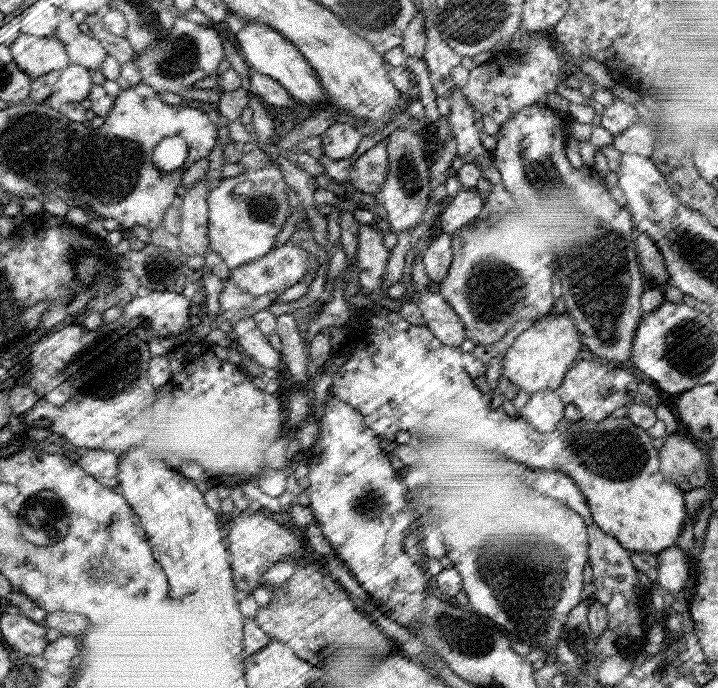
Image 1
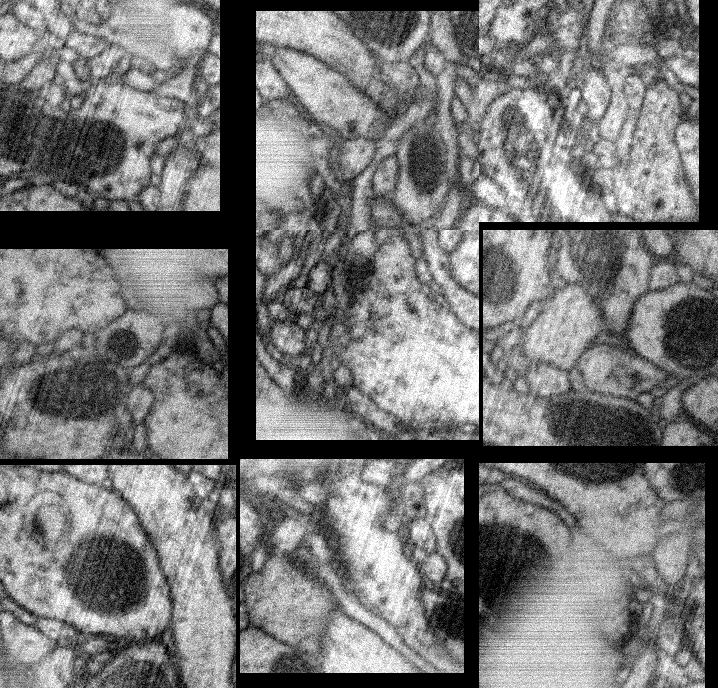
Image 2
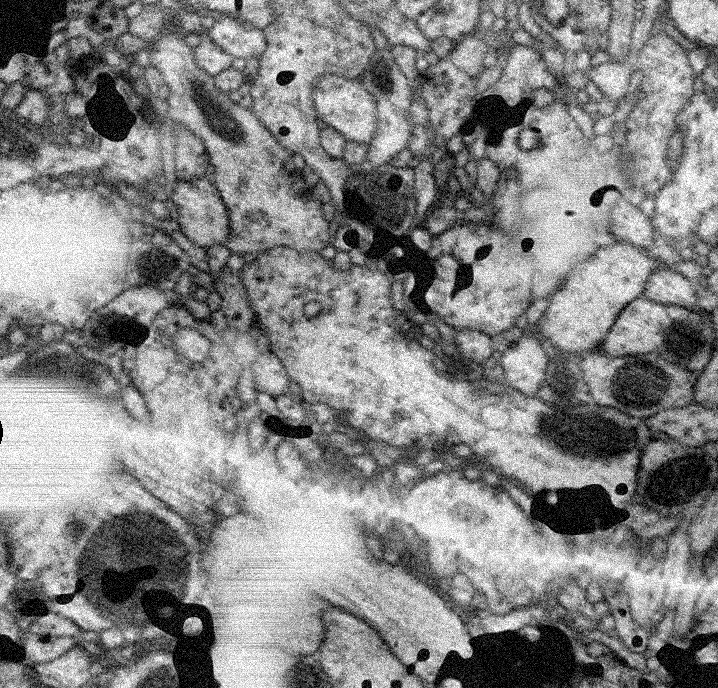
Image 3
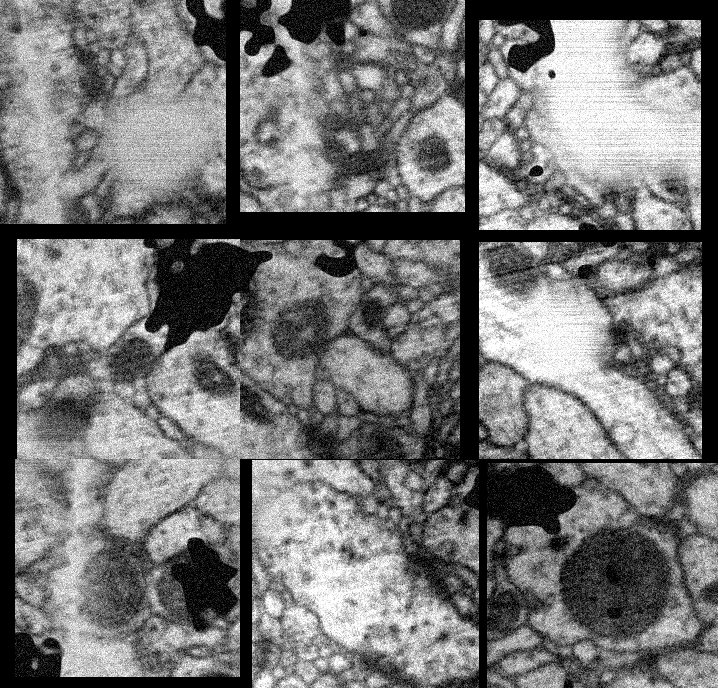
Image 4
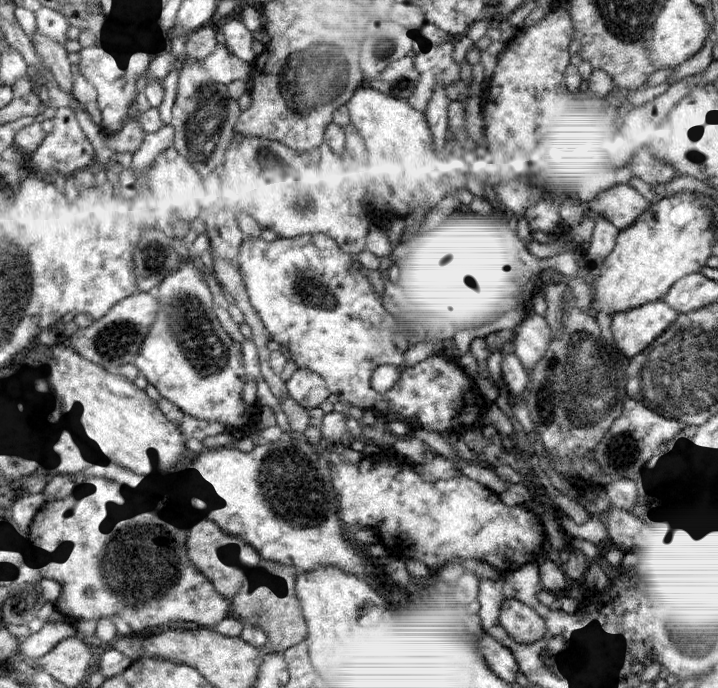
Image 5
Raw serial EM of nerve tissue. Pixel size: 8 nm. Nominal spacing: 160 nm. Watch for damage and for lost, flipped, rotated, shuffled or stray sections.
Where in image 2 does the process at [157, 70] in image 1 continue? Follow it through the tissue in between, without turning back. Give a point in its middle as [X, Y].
[191, 30]

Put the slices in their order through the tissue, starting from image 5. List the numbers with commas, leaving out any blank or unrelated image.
5, 4, 3, 2, 1

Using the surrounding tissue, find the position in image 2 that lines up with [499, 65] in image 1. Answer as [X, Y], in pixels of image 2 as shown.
[480, 58]

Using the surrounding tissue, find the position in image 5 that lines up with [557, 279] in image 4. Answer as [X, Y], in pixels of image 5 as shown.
[343, 483]

